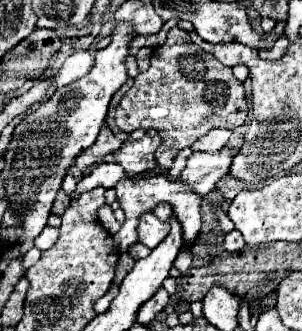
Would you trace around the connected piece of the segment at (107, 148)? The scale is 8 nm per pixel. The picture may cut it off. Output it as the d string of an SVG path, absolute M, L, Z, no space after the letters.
M104 125L104 127L100 129L100 135L98 135L96 143L94 143L90 149L86 149L86 151L82 151L82 153L78 155L74 165L76 165L80 171L86 171L86 169L90 169L92 165L100 163L106 155L116 153L120 147L122 147L122 141L116 139L116 137L112 135L112 131Z

